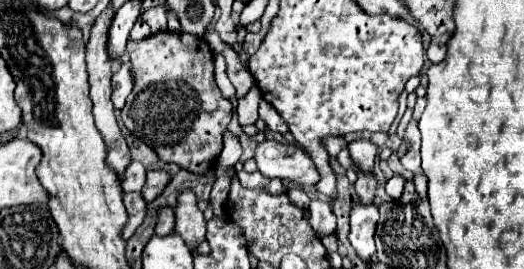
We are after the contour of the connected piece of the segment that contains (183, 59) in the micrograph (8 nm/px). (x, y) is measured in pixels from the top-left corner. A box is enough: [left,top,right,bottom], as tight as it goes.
[121,31,231,175]

